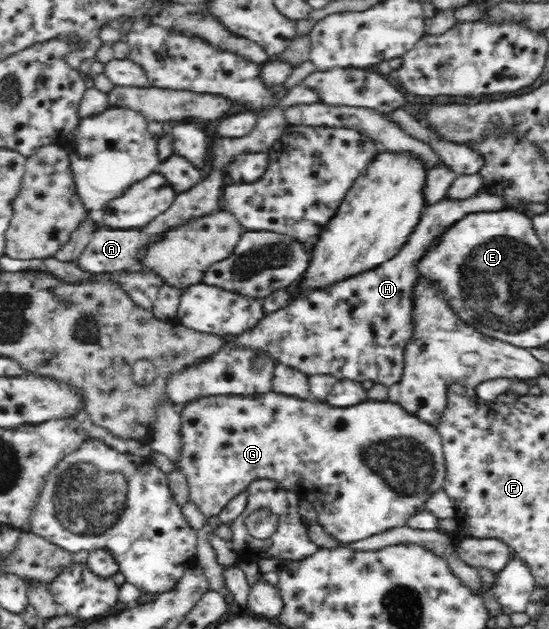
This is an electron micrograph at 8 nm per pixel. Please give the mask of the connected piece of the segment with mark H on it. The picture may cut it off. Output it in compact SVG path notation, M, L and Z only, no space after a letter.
M480 193L464 201L444 199L436 205L430 205L426 215L413 227L402 249L376 265L374 269L342 281L334 288L325 290L321 295L300 297L290 304L272 313L264 314L254 325L246 327L240 333L220 334L221 347L224 349L249 349L262 352L274 364L282 364L297 369L307 376L330 374L339 380L355 382L373 381L390 386L398 381L402 373L403 342L410 333L411 293L420 272L422 261L440 245L442 237L448 233L466 214L482 210L501 210L503 201L498 197Z

